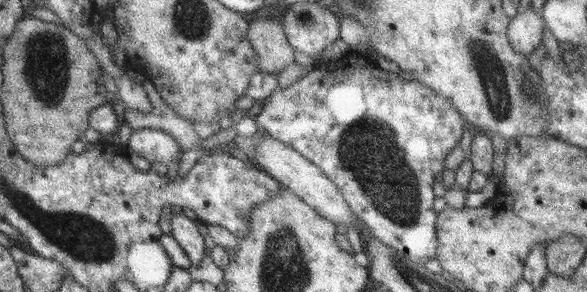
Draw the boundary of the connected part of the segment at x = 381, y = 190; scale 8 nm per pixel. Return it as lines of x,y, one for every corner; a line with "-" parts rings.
350,51
340,60
322,62
317,61
313,68
300,77
294,85
286,89
277,88
265,100
260,113
255,117
257,135
272,136
303,155
310,163
317,165
338,186
344,199
349,203
352,211
360,218
366,230
375,235
382,243
395,249
402,257
409,257
414,263
425,264
429,259
436,257
437,240
437,212
434,210
434,192
432,185
436,183
436,175
442,173
447,167
445,159
448,152
461,143
461,137
466,128
465,119
459,115
454,104
447,98
428,89
426,85
410,79
402,73
393,73
384,70
379,64
372,61
367,55
357,51

